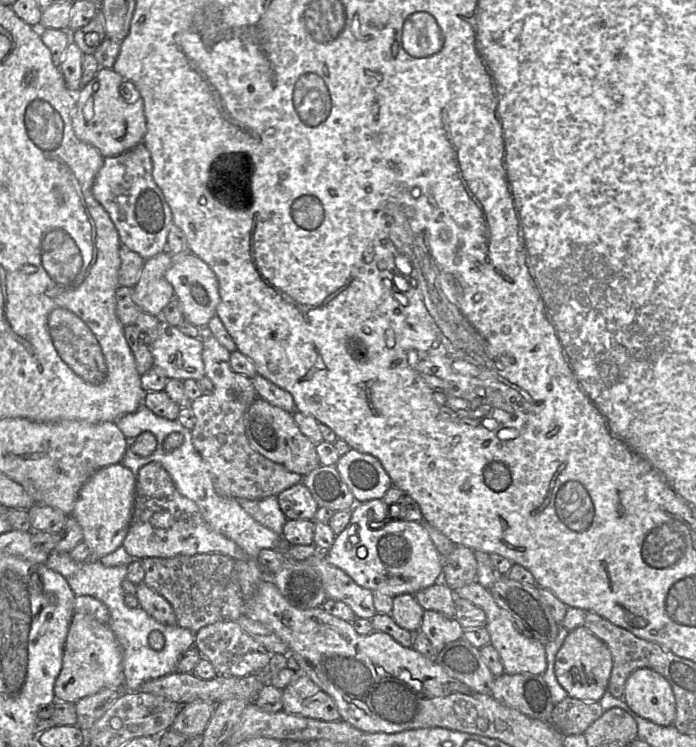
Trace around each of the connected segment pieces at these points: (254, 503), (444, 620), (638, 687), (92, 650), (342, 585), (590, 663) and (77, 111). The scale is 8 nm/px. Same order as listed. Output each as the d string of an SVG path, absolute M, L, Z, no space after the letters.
M277 496L257 500L239 498L237 502L253 519L282 536L287 518L279 506Z
M425 610L420 631L429 639L434 649L440 652L446 644L460 639L465 629L455 618L448 618L436 611Z
M649 668L633 671L625 683L623 700L640 717L660 726L673 725L676 701L668 681Z
M74 612L67 633L61 671L54 683L57 701L76 703L105 688L124 686L122 650L107 623L100 623L92 616Z
M317 553L306 561L319 575L327 598L348 605L356 618L371 620L377 613L373 602L373 591L359 586L343 570L328 563L324 553Z
M579 626L571 630L556 654L554 671L562 688L571 698L587 702L599 702L608 689L612 671L612 656L606 644Z
M101 67L87 85L76 94L76 105L72 115L72 127L75 135L83 142L94 146L104 158L122 154L139 143L143 143L146 132L146 116L143 99L134 83L112 68Z

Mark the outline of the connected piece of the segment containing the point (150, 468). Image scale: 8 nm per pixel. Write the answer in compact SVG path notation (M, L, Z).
M151 462L138 471L133 516L122 547L128 554L139 560L146 557L168 558L203 553L220 553L234 560L248 559L246 552L239 545L216 532L206 522L196 503L178 492L168 472L157 462Z

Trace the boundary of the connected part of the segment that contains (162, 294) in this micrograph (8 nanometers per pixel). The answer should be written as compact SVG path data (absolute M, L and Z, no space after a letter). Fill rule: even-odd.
M168 251L145 259L132 295L133 301L143 312L160 316L166 305L175 297L173 286L165 278L172 261L173 255Z

